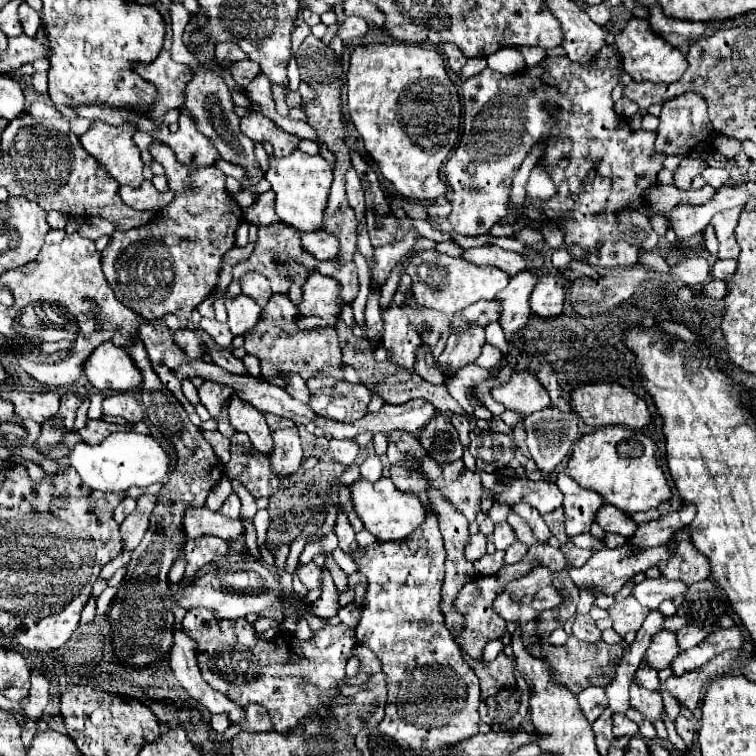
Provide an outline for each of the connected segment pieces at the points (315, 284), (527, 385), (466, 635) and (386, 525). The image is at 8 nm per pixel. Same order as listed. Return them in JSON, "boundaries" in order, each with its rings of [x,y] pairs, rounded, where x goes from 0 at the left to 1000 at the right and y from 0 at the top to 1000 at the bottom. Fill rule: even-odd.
{"boundaries":[[[[414,358],[401,377],[401,398],[393,406],[398,419],[393,422],[393,430],[398,435],[446,433],[446,425],[451,422],[451,409],[456,403],[459,398],[451,393],[448,372]]],[[[679,493],[673,507],[652,512],[649,525],[663,533],[668,541],[687,544],[687,546],[705,546],[724,541],[729,536],[729,528],[718,509],[702,496],[702,493]]],[[[649,761],[649,763],[631,763],[631,766],[620,769],[620,771],[607,782],[607,787],[604,787],[604,792],[602,792],[602,803],[612,811],[615,824],[618,824],[618,829],[610,832],[607,840],[602,840],[602,845],[604,845],[604,851],[612,856],[612,861],[620,864],[626,872],[636,872],[644,848],[668,840],[668,821],[665,821],[660,813],[655,813],[655,808],[652,808],[652,803],[649,803],[652,792],[655,792],[663,782],[665,782],[665,779],[660,776],[655,761]]],[[[504,631],[496,639],[483,634],[470,636],[464,642],[464,657],[475,687],[483,692],[483,700],[491,702],[501,716],[530,716],[544,708],[565,684],[565,673],[554,657],[549,657],[549,652],[528,649],[512,631]]]]}

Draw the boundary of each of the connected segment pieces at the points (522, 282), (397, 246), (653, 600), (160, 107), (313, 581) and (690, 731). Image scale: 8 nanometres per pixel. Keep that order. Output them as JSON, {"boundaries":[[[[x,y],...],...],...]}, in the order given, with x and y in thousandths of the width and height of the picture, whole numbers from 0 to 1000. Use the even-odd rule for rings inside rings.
{"boundaries":[[[[688,358],[676,366],[673,377],[655,390],[657,398],[663,398],[663,419],[660,430],[668,438],[671,451],[700,425],[702,409],[700,409],[700,390],[705,377],[710,374],[710,366],[700,358]]],[[[544,303],[530,319],[522,319],[517,324],[507,324],[507,327],[496,329],[496,356],[493,356],[496,374],[501,374],[501,377],[509,374],[509,369],[515,366],[515,361],[525,351],[525,345],[546,329],[549,316],[552,316],[552,306]]],[[[880,763],[853,766],[843,771],[840,792],[858,806],[869,806],[880,792],[909,787],[909,782],[911,782],[911,774],[903,774],[903,769],[882,769]]],[[[213,65],[210,75],[200,86],[184,86],[179,91],[189,104],[205,110],[208,136],[194,149],[205,160],[216,160],[216,152],[229,142],[242,142],[245,112],[247,112],[247,86],[237,86],[226,78],[226,70]]],[[[414,742],[403,745],[403,747],[396,747],[393,750],[393,761],[396,761],[398,771],[406,779],[422,779],[425,776],[425,753]]],[[[898,943],[898,948],[893,951],[893,964],[896,964],[896,970],[901,972],[901,978],[914,988],[914,985],[917,985],[917,972],[919,972],[917,956],[914,956],[911,951],[906,951],[906,948]]]]}

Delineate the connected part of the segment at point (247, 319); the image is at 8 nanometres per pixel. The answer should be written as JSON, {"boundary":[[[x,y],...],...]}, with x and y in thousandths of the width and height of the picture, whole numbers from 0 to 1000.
{"boundary":[[[313,390],[311,396],[300,396],[298,406],[303,417],[300,430],[308,443],[321,443],[324,438],[335,435],[345,419],[345,406],[337,403],[337,398],[332,398],[332,393],[327,390]]]}

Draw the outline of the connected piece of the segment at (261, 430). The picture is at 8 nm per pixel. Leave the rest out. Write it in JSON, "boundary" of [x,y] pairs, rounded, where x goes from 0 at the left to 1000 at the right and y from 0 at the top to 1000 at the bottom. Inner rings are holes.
{"boundary":[[[306,525],[300,546],[303,546],[303,560],[308,562],[308,567],[313,573],[327,573],[335,591],[343,599],[356,602],[358,594],[364,594],[358,583],[358,567],[351,560],[351,549],[345,544],[321,533],[316,525]]]}

